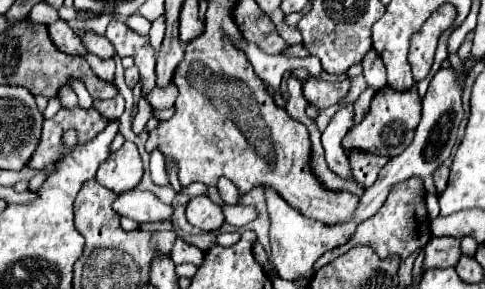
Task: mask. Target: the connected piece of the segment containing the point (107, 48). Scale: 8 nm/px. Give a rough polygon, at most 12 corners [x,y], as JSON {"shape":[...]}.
{"shape":[[84,33],[82,43],[100,59],[114,59],[106,37]]}

